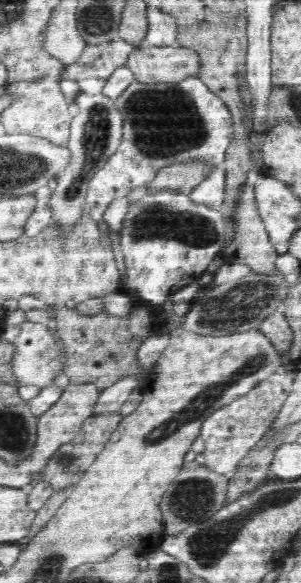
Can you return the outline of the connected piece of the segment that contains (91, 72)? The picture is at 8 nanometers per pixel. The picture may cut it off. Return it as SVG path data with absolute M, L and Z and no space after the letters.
M123 39L114 40L110 43L100 45L102 56L96 60L92 66L82 66L82 64L66 65L64 78L108 78L116 68L126 64L127 58L135 49L134 46L126 43Z

